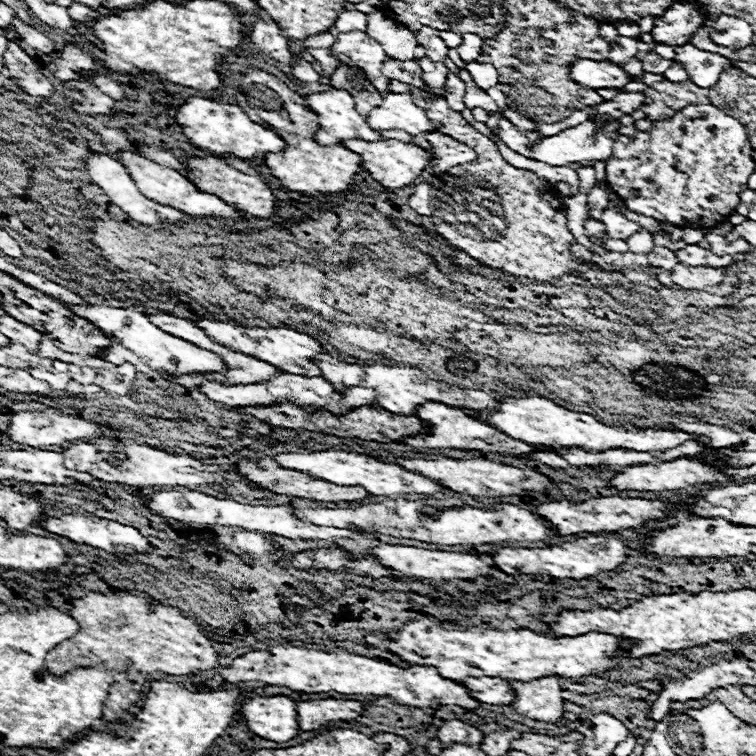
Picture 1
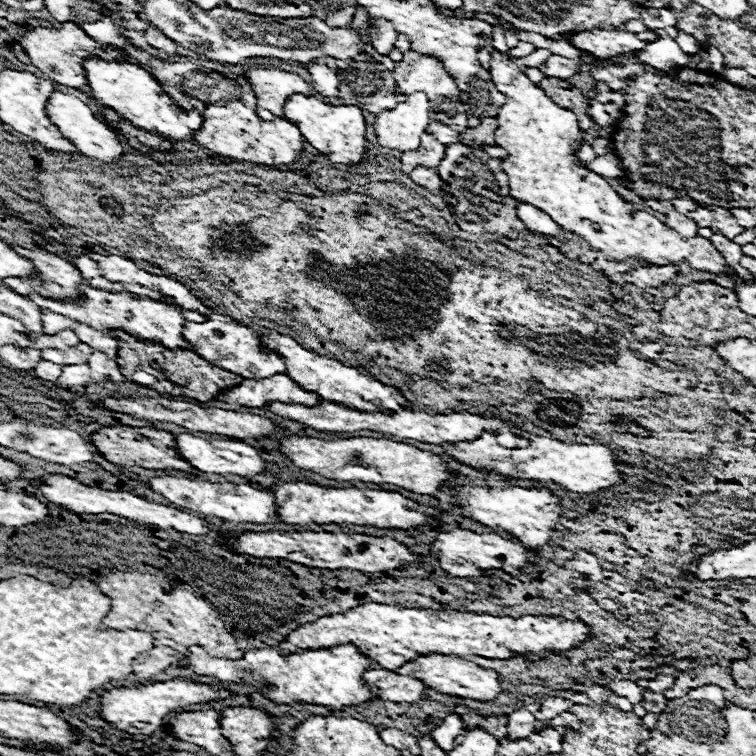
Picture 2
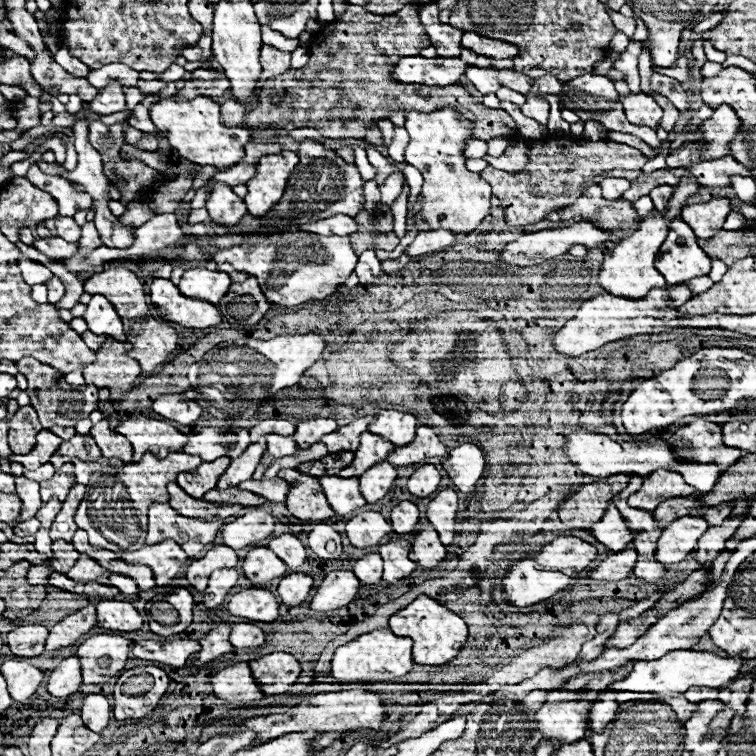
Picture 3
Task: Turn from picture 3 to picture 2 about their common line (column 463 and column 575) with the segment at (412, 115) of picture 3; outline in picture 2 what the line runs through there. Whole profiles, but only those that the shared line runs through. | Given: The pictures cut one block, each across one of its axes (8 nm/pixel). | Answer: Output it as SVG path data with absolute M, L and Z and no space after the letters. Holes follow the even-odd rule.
M496 50L492 54L490 74L496 88L506 96L506 104L498 108L494 140L508 152L508 158L502 160L502 170L508 176L512 198L540 208L564 230L582 236L610 260L638 260L652 266L688 264L702 272L736 276L732 266L710 240L702 236L680 238L658 218L644 210L636 210L632 202L626 202L606 178L584 168L576 158L576 150L584 142L584 136L574 112L554 104L550 96L528 80L522 66L506 62L504 54Z

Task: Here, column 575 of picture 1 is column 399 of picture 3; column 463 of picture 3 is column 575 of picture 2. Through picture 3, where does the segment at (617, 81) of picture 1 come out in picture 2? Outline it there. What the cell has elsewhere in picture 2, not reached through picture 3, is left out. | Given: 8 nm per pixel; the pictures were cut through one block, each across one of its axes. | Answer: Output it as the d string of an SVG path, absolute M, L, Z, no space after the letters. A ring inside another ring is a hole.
M554 54L554 56L550 56L550 58L546 60L546 64L538 66L538 70L540 70L544 76L552 76L552 78L560 78L560 80L570 80L572 76L578 74L580 62Z

